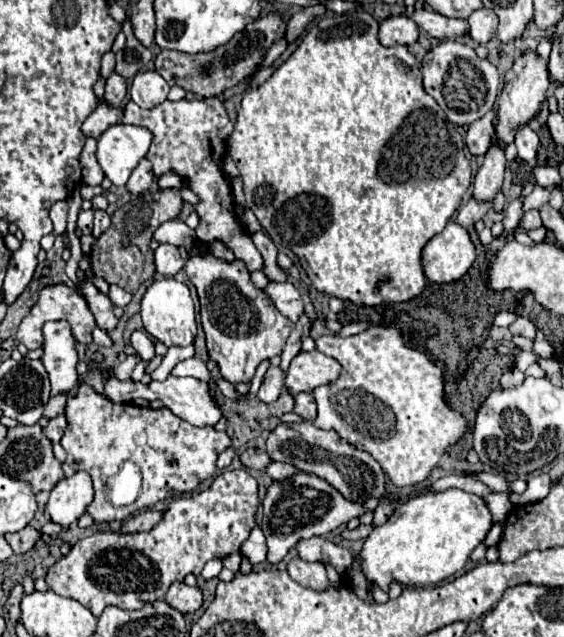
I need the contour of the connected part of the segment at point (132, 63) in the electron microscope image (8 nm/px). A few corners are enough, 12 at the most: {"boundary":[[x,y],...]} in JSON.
{"boundary":[[121,23],[127,43],[117,57],[117,73],[133,79],[153,59],[135,39],[131,23]]}

